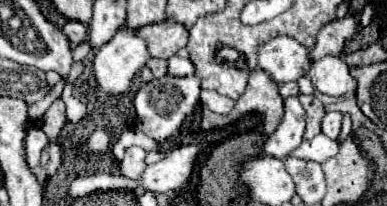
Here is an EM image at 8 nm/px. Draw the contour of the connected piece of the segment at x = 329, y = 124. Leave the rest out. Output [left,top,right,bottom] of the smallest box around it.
[322,112,342,140]

